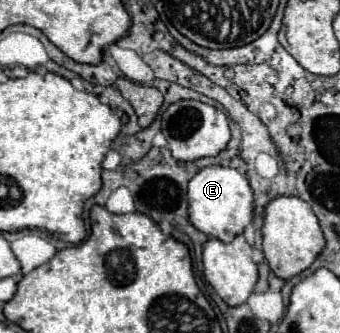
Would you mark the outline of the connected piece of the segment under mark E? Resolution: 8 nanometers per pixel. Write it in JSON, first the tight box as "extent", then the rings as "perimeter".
{"extent":[188,166,254,242],"perimeter":[[[208,166],[200,170],[188,184],[190,222],[206,236],[232,242],[254,220],[254,194],[248,178],[228,166]]]}

